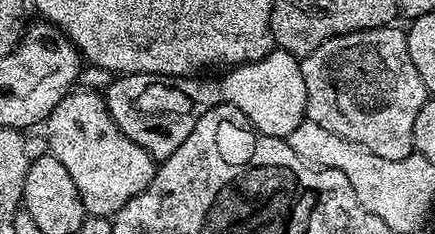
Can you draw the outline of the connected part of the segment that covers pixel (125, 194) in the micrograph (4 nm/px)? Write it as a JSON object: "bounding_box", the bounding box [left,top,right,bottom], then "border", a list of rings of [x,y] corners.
{"bounding_box":[44,90,156,218],"border":[[[72,90],[58,103],[56,110],[44,122],[46,128],[46,144],[49,155],[54,156],[68,170],[72,182],[76,182],[76,190],[80,194],[80,202],[84,202],[87,213],[92,216],[108,216],[113,218],[118,211],[136,194],[140,194],[152,182],[156,161],[145,152],[132,138],[125,136],[116,126],[106,109],[105,99],[97,91]]]}

